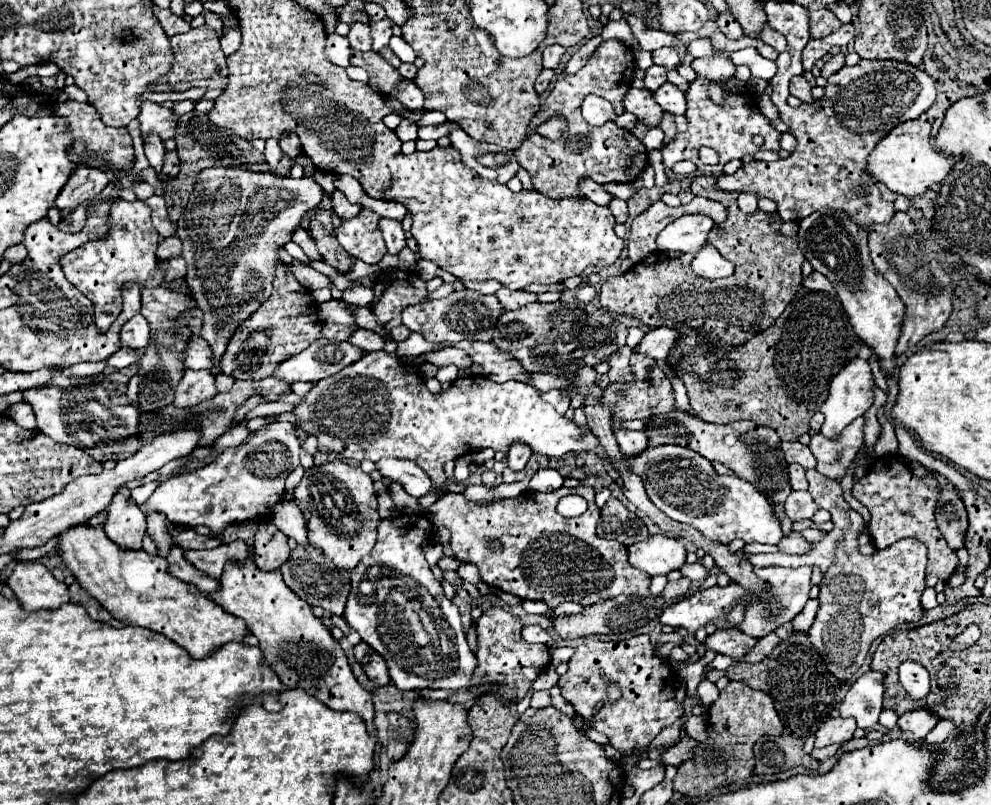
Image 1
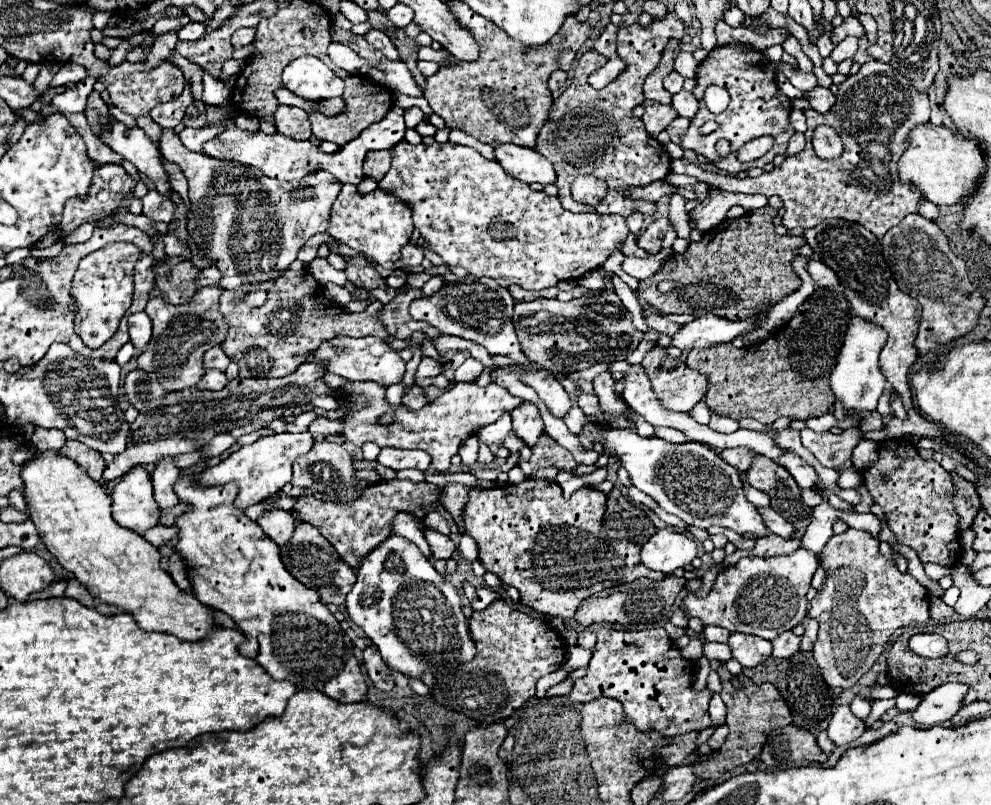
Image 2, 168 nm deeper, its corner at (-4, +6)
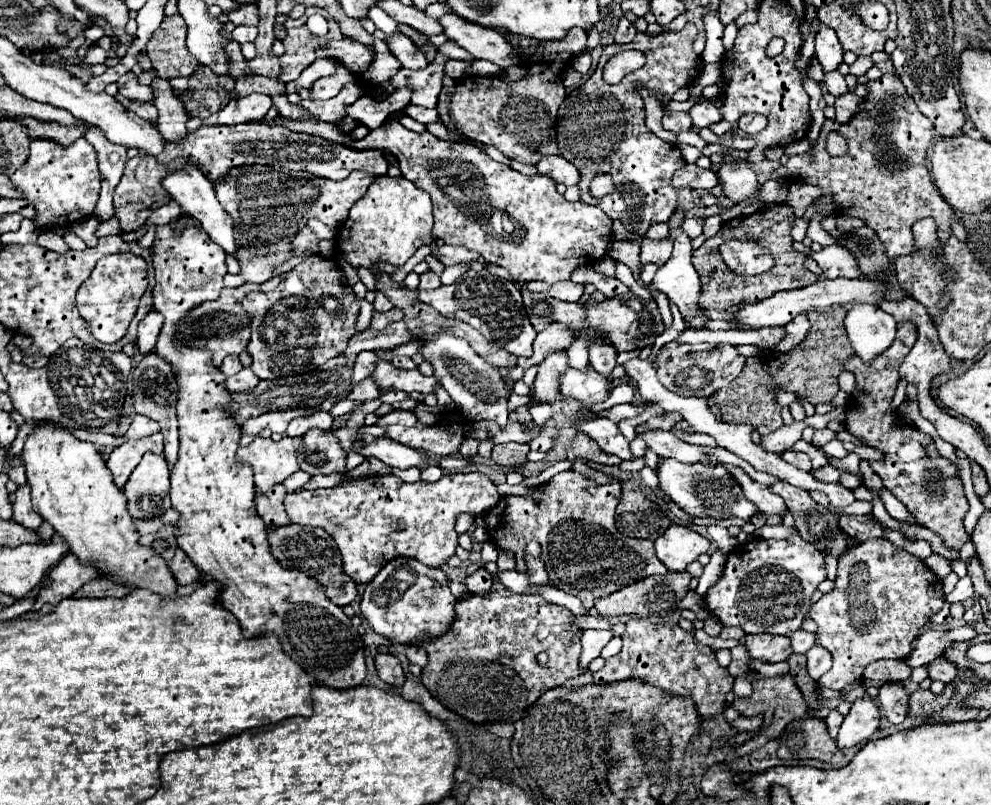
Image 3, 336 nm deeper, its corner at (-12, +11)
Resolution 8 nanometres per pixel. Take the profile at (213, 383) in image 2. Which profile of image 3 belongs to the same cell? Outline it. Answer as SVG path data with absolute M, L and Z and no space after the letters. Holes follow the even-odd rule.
M242 369L238 375L234 375L234 377L228 377L226 379L226 387L230 389L230 391L250 391L250 389L254 389L256 385L260 383L260 379L252 373L252 369Z

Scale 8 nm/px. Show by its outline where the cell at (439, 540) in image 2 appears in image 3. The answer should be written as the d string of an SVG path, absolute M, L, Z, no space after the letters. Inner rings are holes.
M458 473L458 475L444 475L436 483L404 483L396 475L372 475L358 481L344 481L332 489L314 489L314 491L298 491L290 493L284 499L286 513L290 523L298 525L316 525L322 527L332 539L336 541L342 553L342 567L354 583L366 585L370 583L376 573L396 557L412 557L428 567L442 567L454 555L458 545L458 535L454 531L456 517L460 513L480 513L494 509L498 503L500 493L496 485L482 473Z

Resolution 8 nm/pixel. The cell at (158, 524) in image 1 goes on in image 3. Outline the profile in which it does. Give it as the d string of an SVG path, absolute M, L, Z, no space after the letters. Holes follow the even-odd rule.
M148 353L138 367L134 369L134 409L140 415L146 415L154 421L160 423L164 431L164 450L163 454L168 459L168 465L176 463L176 455L179 451L178 421L176 421L176 399L178 399L178 387L176 379L172 375L172 369L164 359L160 359L156 353Z

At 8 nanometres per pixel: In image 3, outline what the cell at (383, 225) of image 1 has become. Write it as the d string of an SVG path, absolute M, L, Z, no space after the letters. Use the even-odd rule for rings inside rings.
M442 245L438 249L438 257L448 267L448 265L466 263L466 261L476 261L476 259L480 259L480 253L470 251L466 247L458 247L458 245Z

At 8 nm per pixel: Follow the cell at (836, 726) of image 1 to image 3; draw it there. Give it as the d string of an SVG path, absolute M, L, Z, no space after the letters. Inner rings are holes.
M862 697L856 699L848 717L844 719L840 733L836 737L836 745L840 749L850 749L862 741L866 741L880 725L880 709L874 699Z

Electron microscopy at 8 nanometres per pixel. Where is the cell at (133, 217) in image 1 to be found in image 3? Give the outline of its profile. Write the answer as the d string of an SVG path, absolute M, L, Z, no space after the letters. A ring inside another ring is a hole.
M114 253L96 263L96 269L92 271L92 275L82 283L76 295L76 303L92 335L102 343L116 343L118 339L124 337L138 309L140 297L144 295L146 289L148 289L146 261L128 253Z

